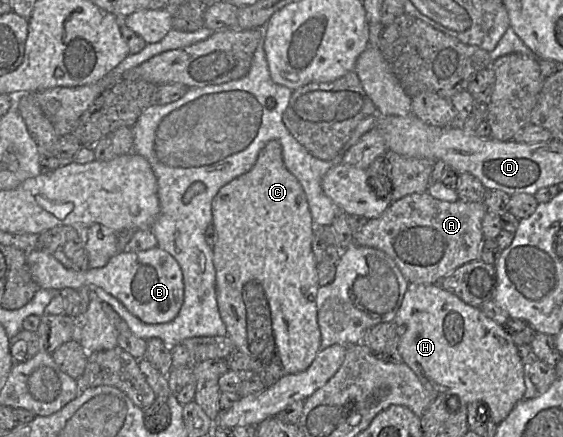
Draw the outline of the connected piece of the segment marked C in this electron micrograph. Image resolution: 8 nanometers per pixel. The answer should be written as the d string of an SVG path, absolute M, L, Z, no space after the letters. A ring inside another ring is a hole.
M271 140L262 148L251 170L233 179L218 191L212 201L212 223L216 229L216 243L212 248L216 271L216 296L221 319L227 328L227 336L234 342L237 350L248 356L251 363L250 370L256 372L267 387L272 386L286 375L306 370L321 350L321 332L316 302L320 285L317 274L318 263L312 251L312 239L316 226L301 184L284 164L282 146L278 140Z

